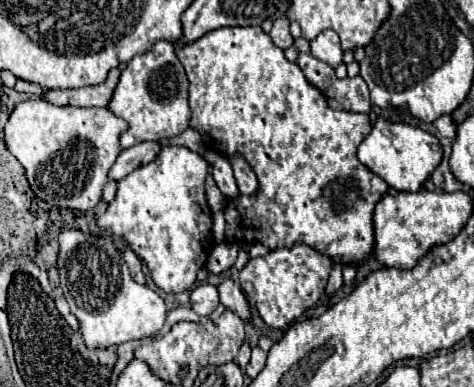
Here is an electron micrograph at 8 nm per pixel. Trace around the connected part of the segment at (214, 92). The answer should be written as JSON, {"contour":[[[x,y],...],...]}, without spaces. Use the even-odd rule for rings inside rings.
{"contour":[[[229,26],[229,28],[217,28],[209,34],[205,34],[203,38],[195,40],[193,44],[187,44],[177,52],[179,62],[183,64],[187,78],[189,78],[189,108],[191,108],[191,120],[189,126],[193,130],[197,130],[201,134],[201,138],[209,144],[213,144],[217,150],[237,150],[251,166],[253,172],[257,174],[259,180],[259,188],[253,196],[235,196],[229,198],[223,214],[225,214],[225,242],[235,242],[235,240],[243,240],[243,242],[261,242],[263,246],[267,246],[269,250],[275,248],[289,248],[297,242],[307,244],[311,248],[315,248],[317,252],[329,256],[333,262],[339,262],[343,266],[361,266],[365,264],[373,254],[375,254],[375,232],[373,232],[373,210],[377,206],[377,202],[387,194],[389,186],[383,178],[379,178],[377,174],[373,174],[367,166],[363,166],[357,158],[357,148],[363,142],[363,138],[369,134],[371,130],[371,122],[367,114],[353,114],[349,110],[335,110],[329,106],[327,96],[323,94],[323,90],[317,90],[317,86],[313,86],[311,82],[307,82],[307,78],[303,76],[301,68],[297,64],[291,64],[285,60],[283,50],[273,46],[273,40],[269,38],[269,34],[265,34],[261,30],[261,26]]]}

